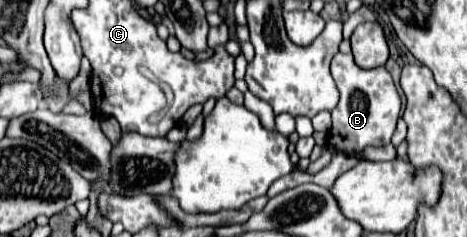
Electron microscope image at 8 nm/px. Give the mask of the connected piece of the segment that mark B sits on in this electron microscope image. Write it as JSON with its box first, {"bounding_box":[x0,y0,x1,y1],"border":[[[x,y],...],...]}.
{"bounding_box":[268,54,400,198],"border":[[[336,54],[332,60],[332,78],[336,82],[336,88],[340,92],[340,102],[332,110],[332,128],[330,128],[330,148],[332,148],[332,160],[326,168],[322,168],[318,174],[306,174],[306,172],[292,172],[286,174],[284,178],[278,178],[270,190],[268,196],[272,198],[274,194],[282,194],[288,188],[296,188],[306,182],[314,182],[318,186],[332,188],[336,178],[362,162],[362,152],[368,146],[380,148],[390,144],[392,134],[396,130],[396,120],[400,116],[400,94],[396,90],[396,84],[390,76],[390,72],[382,68],[372,68],[372,70],[362,70],[356,66],[352,54]]]}

